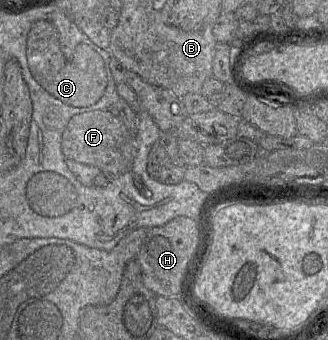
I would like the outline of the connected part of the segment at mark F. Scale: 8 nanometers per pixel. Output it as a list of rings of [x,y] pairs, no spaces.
[[[94,110],[74,115],[62,134],[61,149],[65,158],[97,167],[109,175],[122,175],[130,171],[135,158],[135,135],[131,134],[122,121],[107,110]]]

